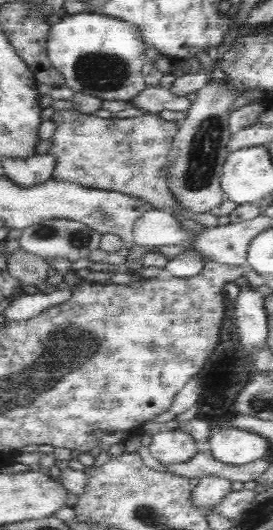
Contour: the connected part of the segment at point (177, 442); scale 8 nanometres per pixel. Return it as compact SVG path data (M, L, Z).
M166 427L151 437L148 449L164 465L182 464L198 452L196 442L186 431Z

